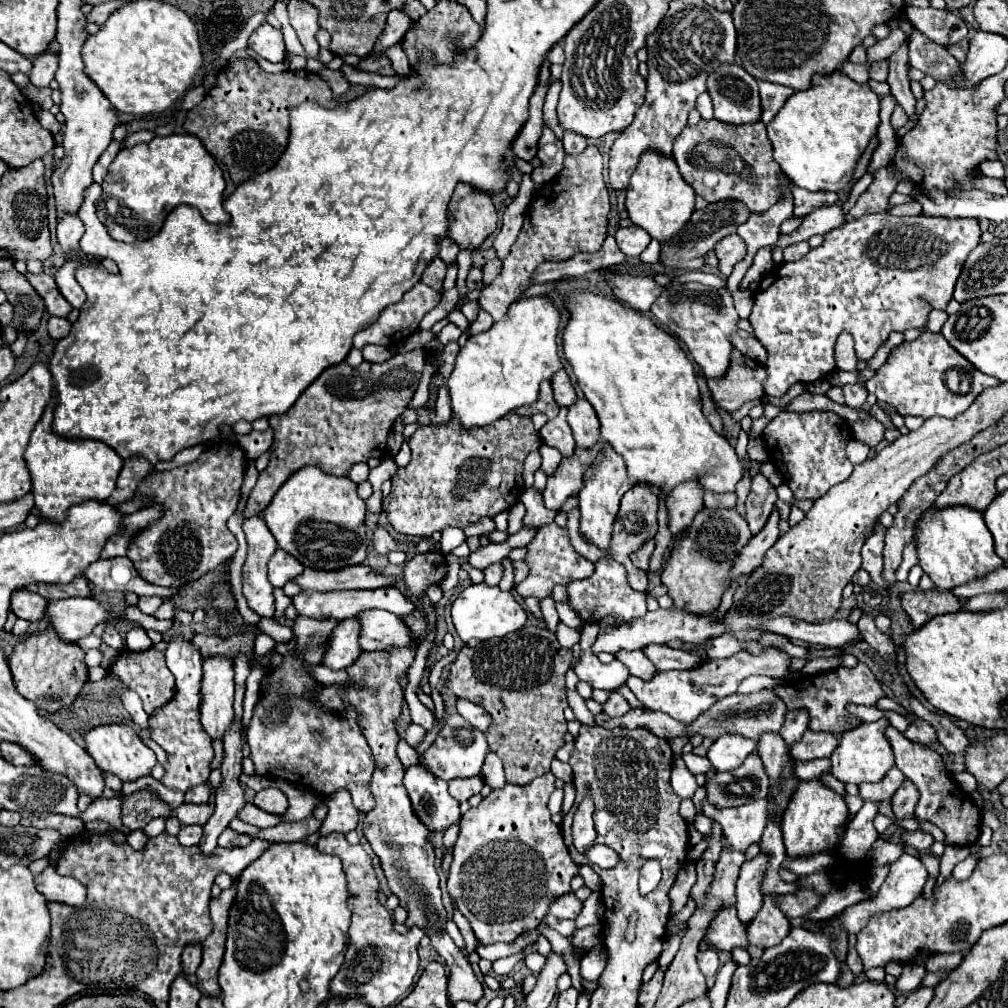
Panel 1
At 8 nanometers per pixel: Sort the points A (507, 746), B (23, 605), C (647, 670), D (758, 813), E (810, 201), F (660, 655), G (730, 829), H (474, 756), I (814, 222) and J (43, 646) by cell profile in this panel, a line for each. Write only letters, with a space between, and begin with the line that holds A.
A
B
C
D G
E
F
H
I
J

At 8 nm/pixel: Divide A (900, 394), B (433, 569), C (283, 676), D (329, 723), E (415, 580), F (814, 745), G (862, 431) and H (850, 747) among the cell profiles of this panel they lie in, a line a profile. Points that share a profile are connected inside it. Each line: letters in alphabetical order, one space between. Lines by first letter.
A
B E
C D
F
G
H

